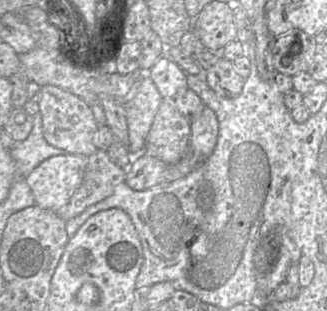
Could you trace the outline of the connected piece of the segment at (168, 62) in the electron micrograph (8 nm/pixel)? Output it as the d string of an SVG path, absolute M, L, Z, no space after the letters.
M160 57L150 69L150 77L163 97L173 98L188 87L187 75L172 59Z

